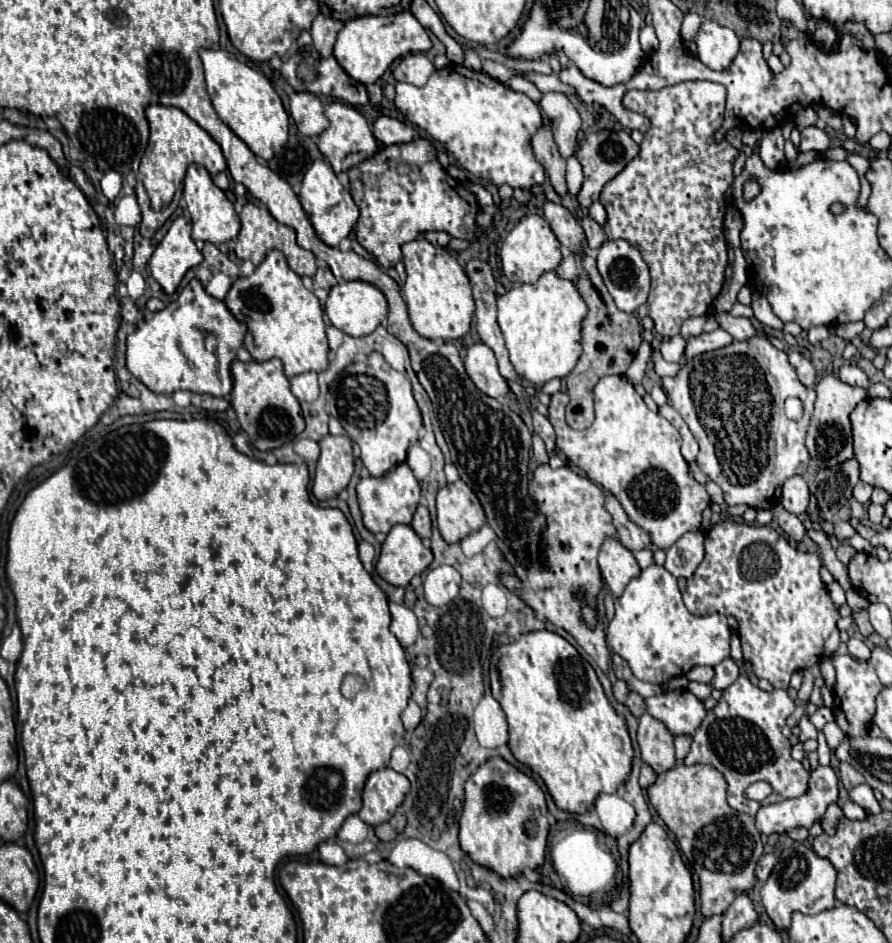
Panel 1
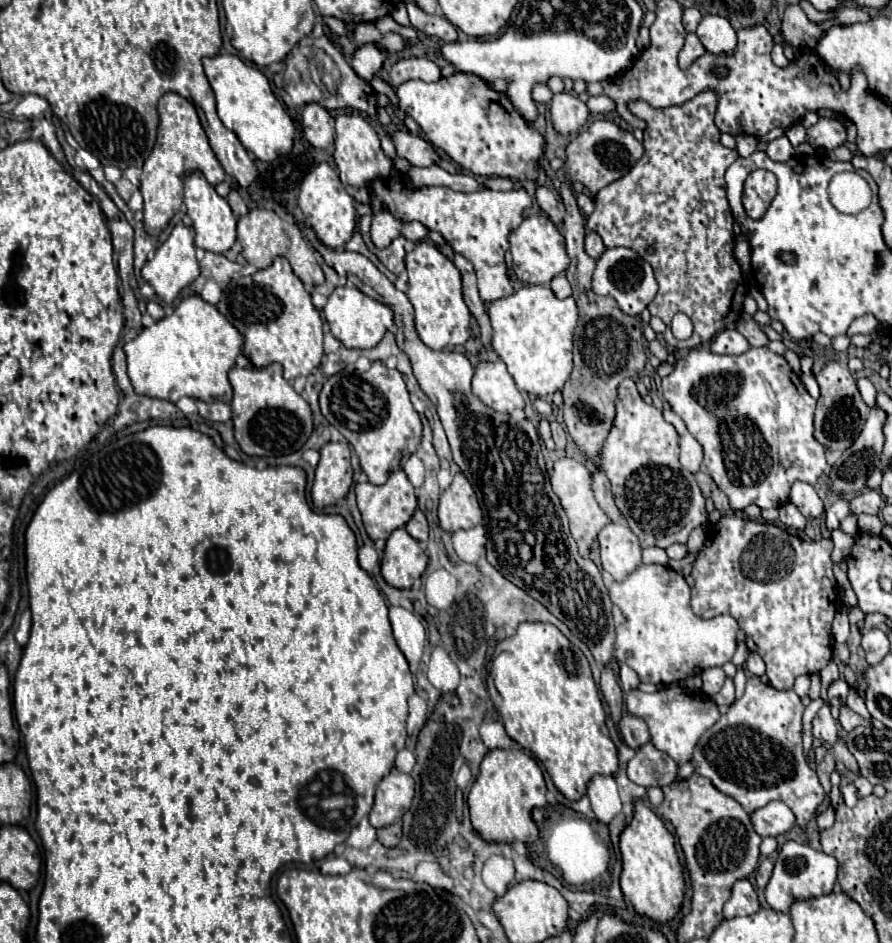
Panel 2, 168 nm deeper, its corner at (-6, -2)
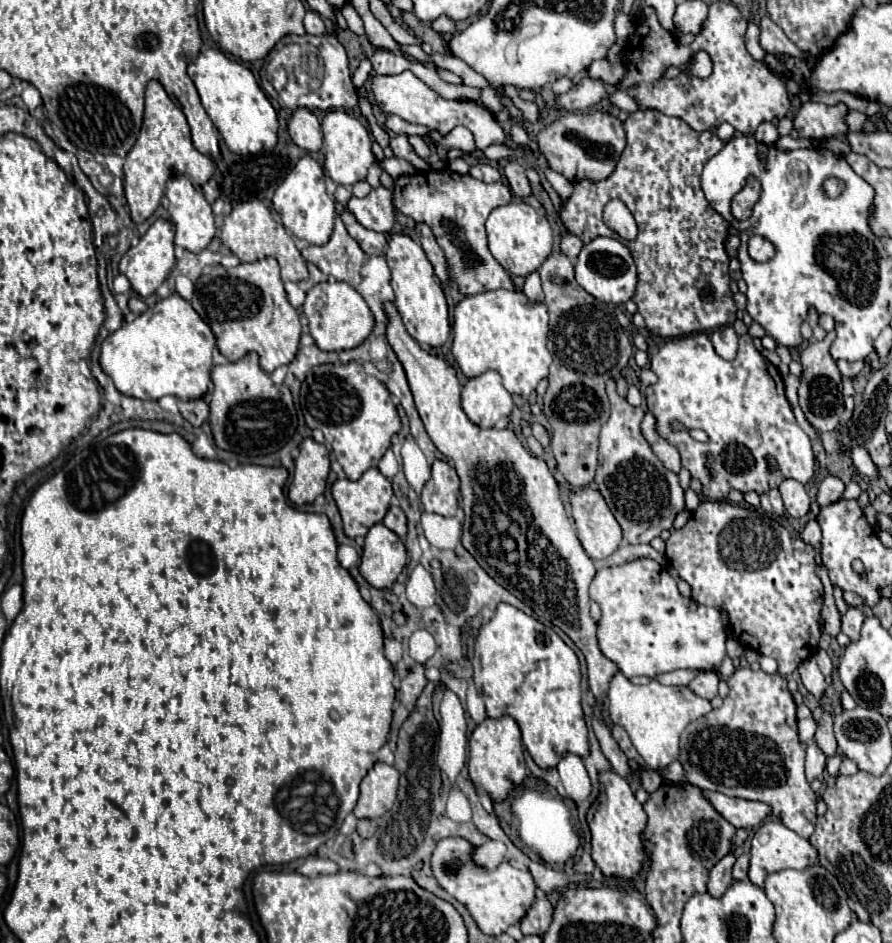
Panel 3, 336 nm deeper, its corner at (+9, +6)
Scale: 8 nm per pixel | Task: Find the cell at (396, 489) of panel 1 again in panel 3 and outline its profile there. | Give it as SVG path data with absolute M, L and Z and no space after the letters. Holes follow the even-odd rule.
M369 468L359 480L337 480L331 488L333 498L337 502L337 508L341 512L343 518L343 530L349 538L357 538L357 536L365 536L369 532L369 528L377 522L383 520L383 516L389 510L389 502L393 498L393 488L391 488L391 480L387 480L379 468Z

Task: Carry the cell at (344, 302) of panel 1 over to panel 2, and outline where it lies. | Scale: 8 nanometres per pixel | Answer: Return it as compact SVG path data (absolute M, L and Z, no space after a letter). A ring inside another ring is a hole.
M348 286L336 288L330 294L324 306L324 318L330 324L334 338L338 338L346 348L374 348L392 326L392 310L386 304L362 294L358 288Z

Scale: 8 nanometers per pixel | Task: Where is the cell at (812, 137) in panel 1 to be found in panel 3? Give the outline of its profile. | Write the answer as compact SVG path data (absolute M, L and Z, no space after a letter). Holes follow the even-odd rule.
M809 102L799 108L793 124L799 136L809 138L809 140L843 136L845 132L849 132L847 124L843 122L845 112L847 112L845 104L825 106L819 102Z

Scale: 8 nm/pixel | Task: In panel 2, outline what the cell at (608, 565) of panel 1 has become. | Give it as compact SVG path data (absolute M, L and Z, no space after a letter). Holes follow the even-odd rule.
M608 522L598 532L602 568L614 576L614 580L624 580L628 572L640 566L640 542L636 534L624 522Z

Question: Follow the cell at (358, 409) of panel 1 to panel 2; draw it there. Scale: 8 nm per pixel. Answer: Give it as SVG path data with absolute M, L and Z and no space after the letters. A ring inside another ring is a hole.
M372 362L370 370L358 374L358 372L340 372L326 380L322 392L320 392L320 410L322 416L348 440L348 444L354 448L362 472L368 476L372 484L384 484L390 472L398 470L400 460L404 456L404 448L408 438L420 438L422 436L422 422L418 412L414 410L410 402L410 394L406 390L406 384L402 380L402 374L398 370L386 368L382 362Z

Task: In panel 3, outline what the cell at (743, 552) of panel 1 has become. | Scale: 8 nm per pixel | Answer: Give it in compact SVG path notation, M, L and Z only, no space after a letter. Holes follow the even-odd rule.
M703 500L691 520L681 530L671 532L665 556L679 578L691 586L691 600L725 612L735 640L745 648L775 658L781 676L793 674L799 664L817 650L821 636L823 584L815 574L815 548L803 542L799 534L789 532L779 522L773 526L771 518L761 518L753 508Z

